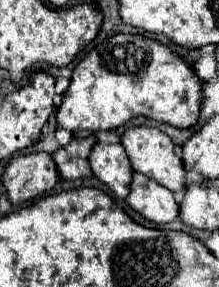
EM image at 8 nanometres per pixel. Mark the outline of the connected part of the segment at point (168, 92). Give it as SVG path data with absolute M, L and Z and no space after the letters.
M114 35L98 43L74 69L70 87L56 111L56 121L66 131L114 131L134 117L148 117L158 123L168 123L172 127L190 129L196 125L202 103L202 81L196 77L194 69L166 45L146 37L146 35Z

